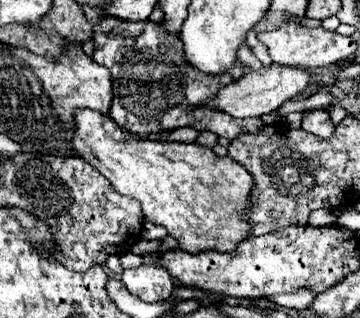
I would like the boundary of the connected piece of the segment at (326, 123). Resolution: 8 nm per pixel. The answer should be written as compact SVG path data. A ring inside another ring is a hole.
M308 110L302 118L302 130L328 139L334 134L335 127L326 110Z

